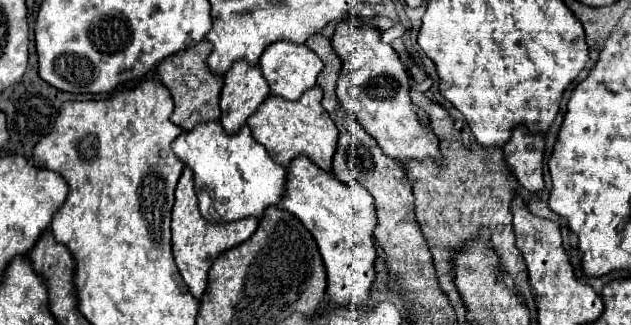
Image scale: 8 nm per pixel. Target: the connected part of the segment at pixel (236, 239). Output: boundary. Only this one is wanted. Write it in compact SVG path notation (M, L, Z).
M189 167L183 169L181 179L177 183L175 189L175 205L173 205L173 213L171 213L171 245L173 245L173 257L175 257L175 265L183 277L183 281L187 283L189 291L193 297L201 299L205 289L207 289L207 279L209 279L209 269L213 265L213 259L223 253L229 247L239 245L241 241L247 241L257 225L259 219L241 219L241 221L231 221L231 223L209 223L201 217L199 207L197 207L197 195L195 195L195 187L193 187L193 171Z

